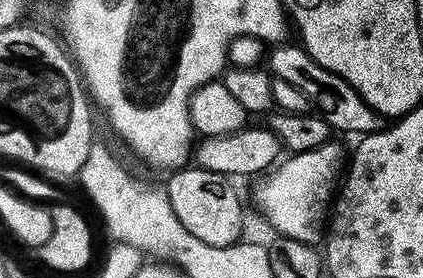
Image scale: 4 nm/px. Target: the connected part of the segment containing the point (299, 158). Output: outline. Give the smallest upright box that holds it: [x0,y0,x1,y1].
[255,142,345,245]

